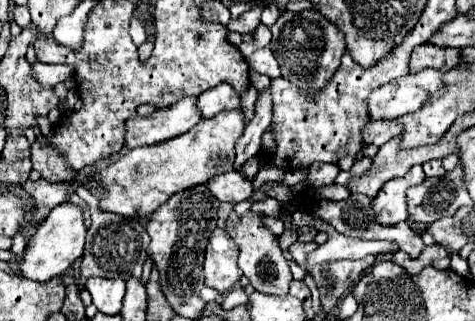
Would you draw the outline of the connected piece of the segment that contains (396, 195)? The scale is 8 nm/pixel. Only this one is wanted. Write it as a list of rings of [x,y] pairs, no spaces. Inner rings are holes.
[[[413,165],[409,173],[401,179],[391,179],[381,187],[377,197],[373,199],[373,211],[375,221],[379,225],[397,225],[407,219],[407,203],[405,203],[405,191],[413,185],[419,185],[425,179],[423,167]]]

